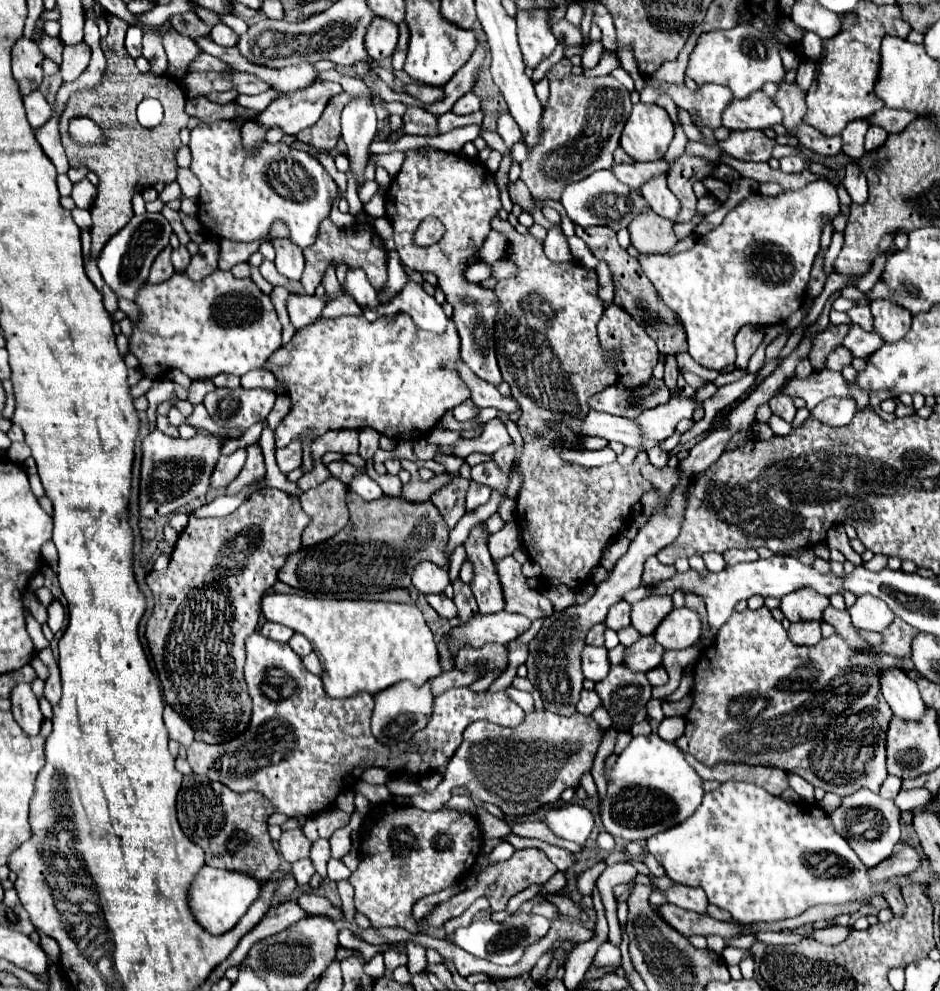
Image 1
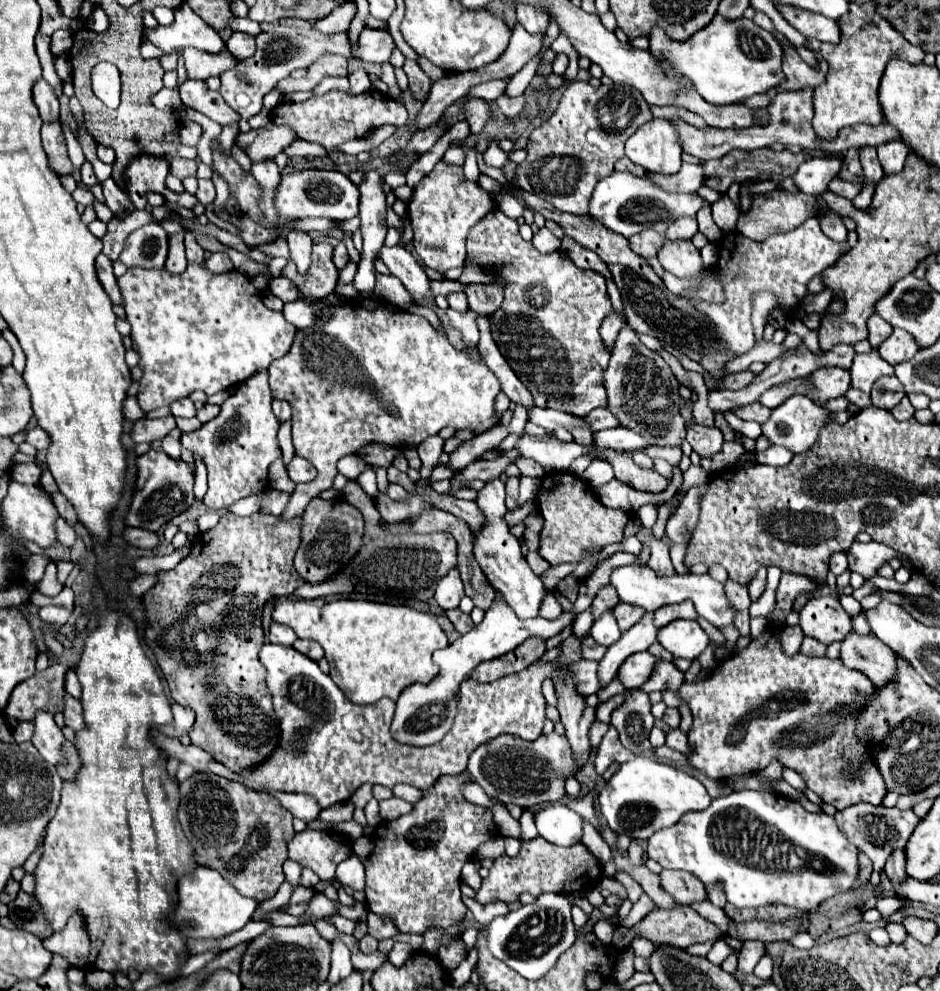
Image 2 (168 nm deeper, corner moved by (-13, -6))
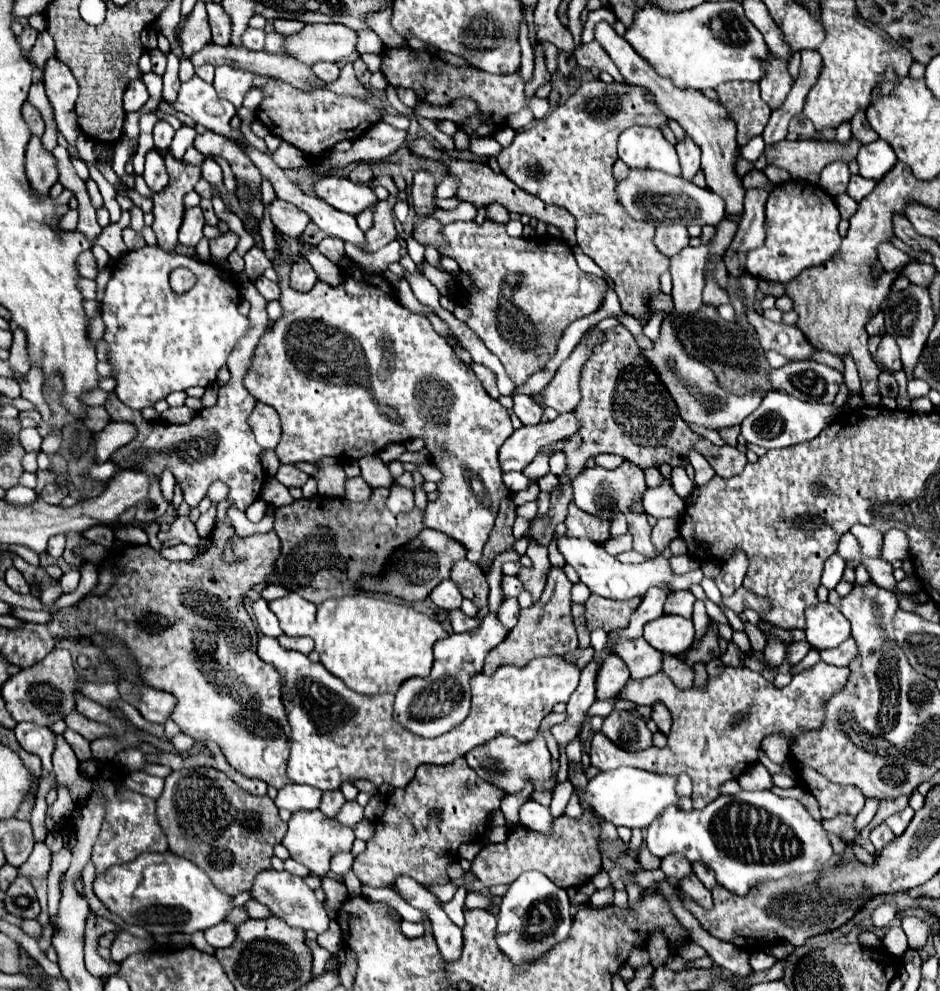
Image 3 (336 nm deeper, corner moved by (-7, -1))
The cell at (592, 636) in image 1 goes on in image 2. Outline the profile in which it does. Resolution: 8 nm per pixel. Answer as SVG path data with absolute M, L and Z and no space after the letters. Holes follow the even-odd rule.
M587 635L587 639L583 639L583 649L581 649L583 659L595 659L595 661L601 661L603 655L605 655L605 651L607 651L607 647L597 645L597 643L593 641L593 637Z

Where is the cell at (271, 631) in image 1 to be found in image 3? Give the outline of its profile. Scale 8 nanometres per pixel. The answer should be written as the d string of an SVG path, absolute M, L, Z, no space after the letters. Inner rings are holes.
M259 598L259 600L253 604L253 610L255 610L255 616L257 616L257 624L259 624L259 628L261 628L261 632L263 632L265 636L279 638L279 636L283 634L277 616L269 610L269 606L267 606L267 602L265 602L263 598Z

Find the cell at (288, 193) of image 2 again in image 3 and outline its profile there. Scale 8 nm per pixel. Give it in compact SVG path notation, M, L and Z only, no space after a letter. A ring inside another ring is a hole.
M325 176L313 184L313 190L317 198L353 216L377 204L377 196L367 184L351 182L347 176Z

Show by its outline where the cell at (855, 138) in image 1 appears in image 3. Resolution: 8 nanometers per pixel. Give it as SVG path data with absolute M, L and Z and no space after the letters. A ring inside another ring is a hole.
M833 162L825 166L819 176L821 176L819 186L825 188L825 192L829 192L829 196L835 198L837 194L843 194L849 184L849 178L851 178L849 162Z

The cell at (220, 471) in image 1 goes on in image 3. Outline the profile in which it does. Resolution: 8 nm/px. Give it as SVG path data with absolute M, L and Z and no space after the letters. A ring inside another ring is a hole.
M243 282L241 294L251 304L251 310L249 310L251 330L247 332L249 336L239 340L237 348L227 360L231 380L229 384L219 388L219 400L213 408L201 410L189 424L167 424L167 422L153 424L153 422L143 420L139 410L127 408L115 394L111 394L111 398L105 404L113 420L133 422L139 428L137 438L113 454L113 460L119 464L119 468L141 468L147 474L159 476L163 468L169 466L173 470L173 476L181 480L185 502L191 508L195 508L207 496L207 488L213 482L221 480L223 484L229 486L229 504L245 512L247 506L259 498L261 486L265 480L265 472L261 466L263 448L255 442L255 434L247 422L251 412L255 410L257 400L249 396L249 390L245 388L243 380L247 376L249 366L253 364L253 352L259 344L259 338L265 332L263 328L267 324L267 314L265 314L267 302L257 292L253 282Z

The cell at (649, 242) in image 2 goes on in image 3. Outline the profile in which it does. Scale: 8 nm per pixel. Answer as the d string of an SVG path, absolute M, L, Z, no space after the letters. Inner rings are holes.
M591 80L583 82L577 92L561 106L553 108L547 118L537 120L533 128L521 130L515 134L513 144L505 148L499 154L499 168L501 172L515 182L521 190L541 198L545 204L555 204L571 212L577 220L577 244L579 248L615 282L615 292L621 300L621 308L625 314L649 318L647 300L651 294L659 292L659 276L669 270L669 258L665 254L657 252L657 246L653 244L655 226L649 222L639 222L627 216L627 212L617 204L615 196L615 184L617 180L611 174L611 168L617 160L617 138L619 134L629 126L653 126L663 128L669 124L669 118L659 112L659 108L653 104L649 92L639 86L621 84L621 82L603 82L603 80Z

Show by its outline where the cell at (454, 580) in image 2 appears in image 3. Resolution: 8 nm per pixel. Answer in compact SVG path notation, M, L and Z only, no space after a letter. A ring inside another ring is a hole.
M443 580L437 588L433 588L433 592L429 594L429 598L443 610L453 610L453 608L459 608L461 606L461 592L459 588L453 584L453 580Z

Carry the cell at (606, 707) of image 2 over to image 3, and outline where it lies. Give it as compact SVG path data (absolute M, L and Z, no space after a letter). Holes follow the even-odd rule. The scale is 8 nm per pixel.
M645 638L621 640L613 646L613 654L621 656L625 664L629 664L633 680L641 680L661 672L661 652L649 646Z

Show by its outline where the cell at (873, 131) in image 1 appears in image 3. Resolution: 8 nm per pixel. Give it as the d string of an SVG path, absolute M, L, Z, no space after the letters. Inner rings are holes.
M875 140L871 144L861 146L857 154L857 162L861 176L871 180L881 180L889 172L889 168L895 166L897 156L885 140Z

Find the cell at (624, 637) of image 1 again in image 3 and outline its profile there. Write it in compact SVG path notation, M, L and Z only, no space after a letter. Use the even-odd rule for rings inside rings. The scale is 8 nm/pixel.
M663 654L663 672L677 684L677 688L691 688L695 680L695 670L689 668L673 654Z

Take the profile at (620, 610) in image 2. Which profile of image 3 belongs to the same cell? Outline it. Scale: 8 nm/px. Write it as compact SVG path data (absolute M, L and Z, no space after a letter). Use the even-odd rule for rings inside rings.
M591 596L585 602L587 628L589 630L603 628L605 632L611 632L615 628L623 628L629 624L629 616L635 612L639 602L641 602L641 598L617 602L617 600L607 600L601 596Z

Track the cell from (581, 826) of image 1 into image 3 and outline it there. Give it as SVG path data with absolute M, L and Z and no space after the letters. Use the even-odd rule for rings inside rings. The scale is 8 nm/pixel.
M527 800L523 806L521 806L521 812L519 812L519 820L523 826L535 830L535 832L541 832L541 834L549 834L553 830L553 820L555 816L551 814L549 806L543 806L535 800Z

